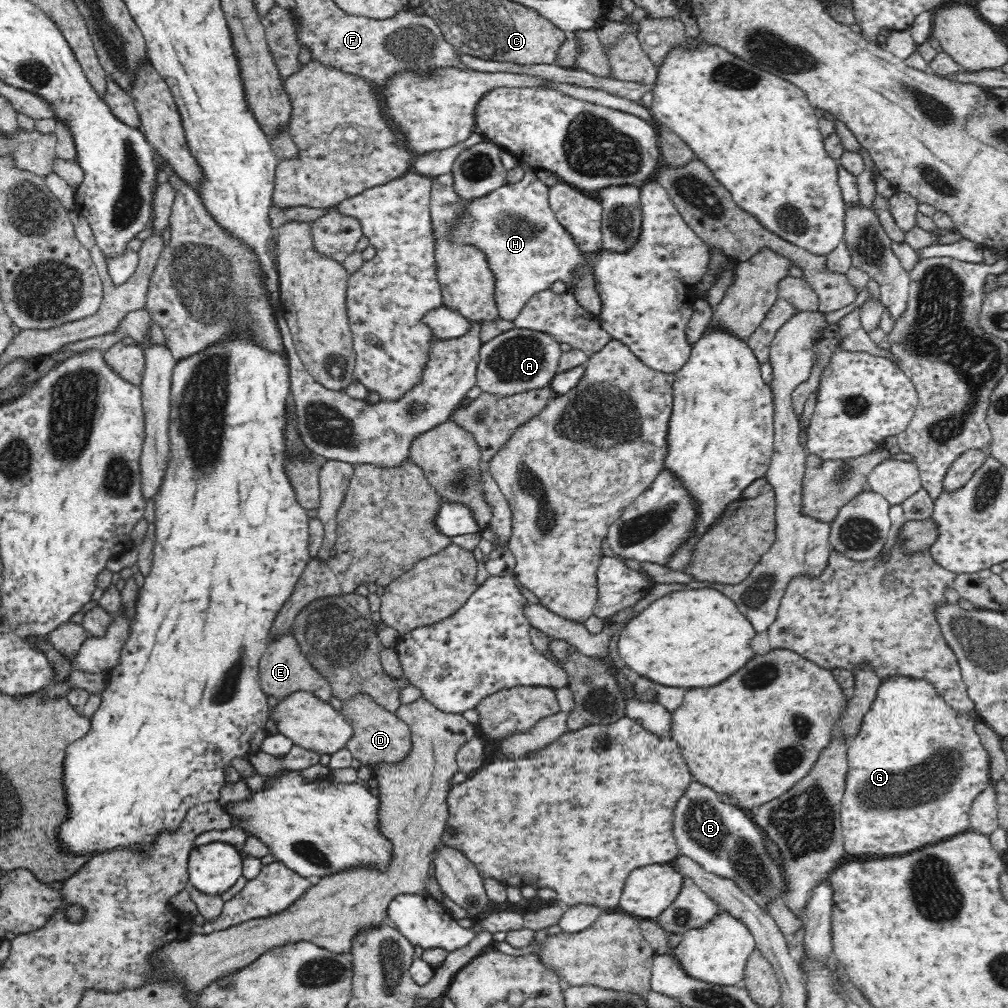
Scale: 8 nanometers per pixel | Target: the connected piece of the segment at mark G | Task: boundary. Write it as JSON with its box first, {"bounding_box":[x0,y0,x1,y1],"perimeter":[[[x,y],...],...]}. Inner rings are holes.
{"bounding_box":[841,675,992,854],"perimeter":[[[890,675],[880,683],[872,706],[864,714],[858,732],[849,740],[847,748],[848,772],[841,816],[846,854],[902,854],[971,830],[969,810],[972,802],[980,792],[992,786],[988,750],[976,731],[979,719],[982,721],[977,712],[964,713],[949,706],[926,678]],[[864,802],[892,806],[892,812],[864,808]]]}

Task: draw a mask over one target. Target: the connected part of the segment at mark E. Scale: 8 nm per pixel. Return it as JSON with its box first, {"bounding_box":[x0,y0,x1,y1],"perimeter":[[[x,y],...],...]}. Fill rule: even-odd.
{"bounding_box":[259,632,335,703],"perimeter":[[[288,632],[288,636],[269,642],[268,648],[259,662],[260,686],[263,693],[269,697],[284,701],[294,692],[310,692],[326,703],[335,698],[332,685],[307,661],[301,653],[297,640]]]}

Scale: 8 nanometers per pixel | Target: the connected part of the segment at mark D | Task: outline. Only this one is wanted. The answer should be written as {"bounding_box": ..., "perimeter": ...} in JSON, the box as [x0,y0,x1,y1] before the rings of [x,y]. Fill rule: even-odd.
{"bounding_box":[341,694,412,766],"perimeter":[[[363,694],[345,703],[341,713],[354,729],[354,736],[347,746],[354,759],[358,759],[364,765],[374,766],[398,764],[408,758],[408,754],[412,750],[412,731],[396,713],[384,710],[374,703],[370,696]]]}

